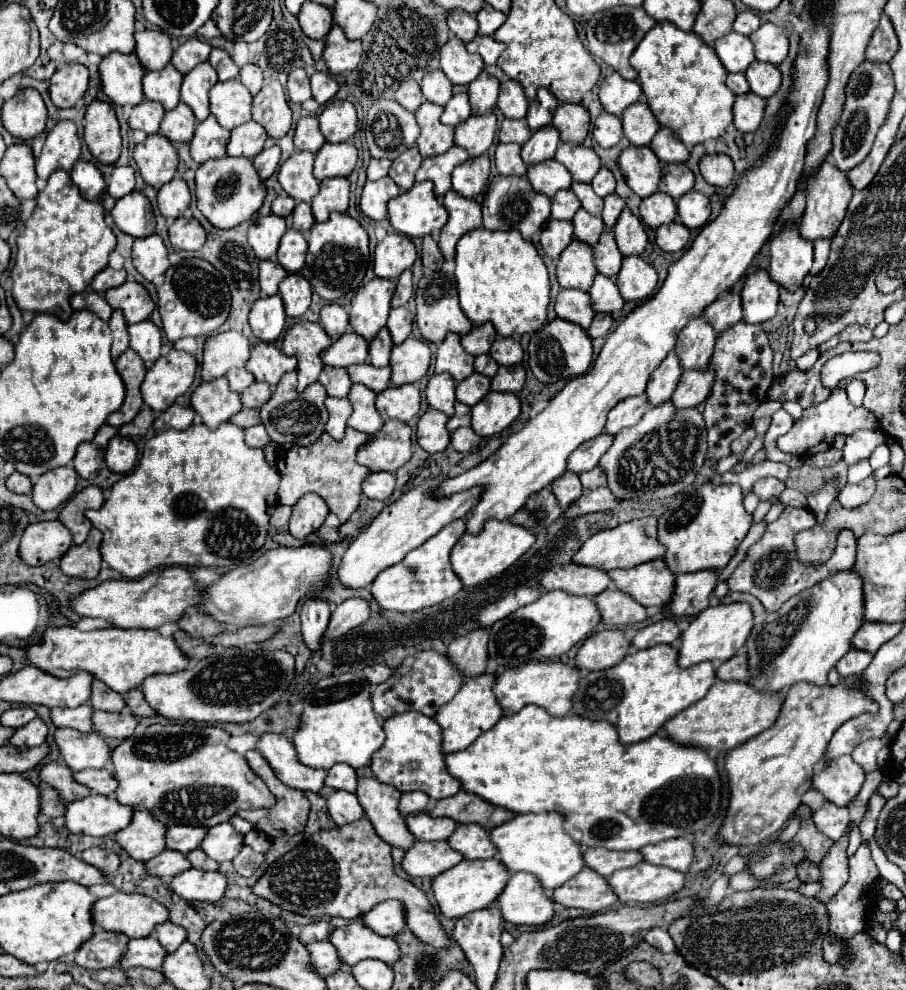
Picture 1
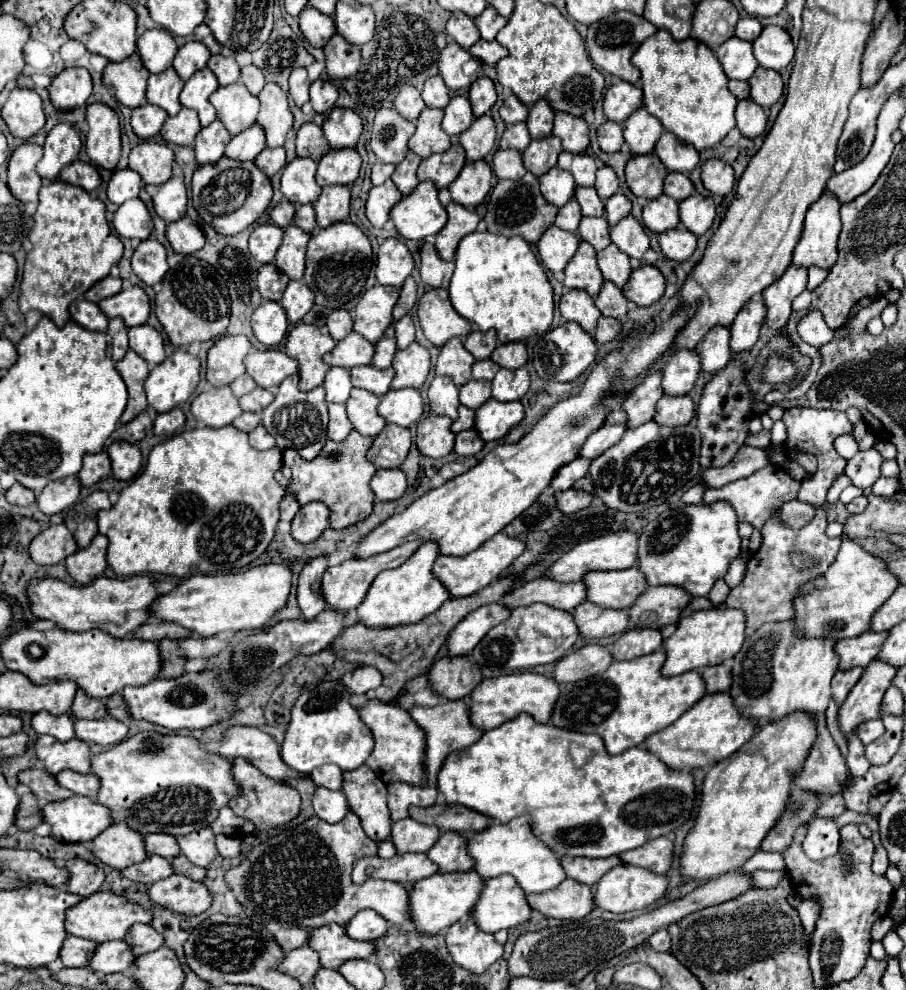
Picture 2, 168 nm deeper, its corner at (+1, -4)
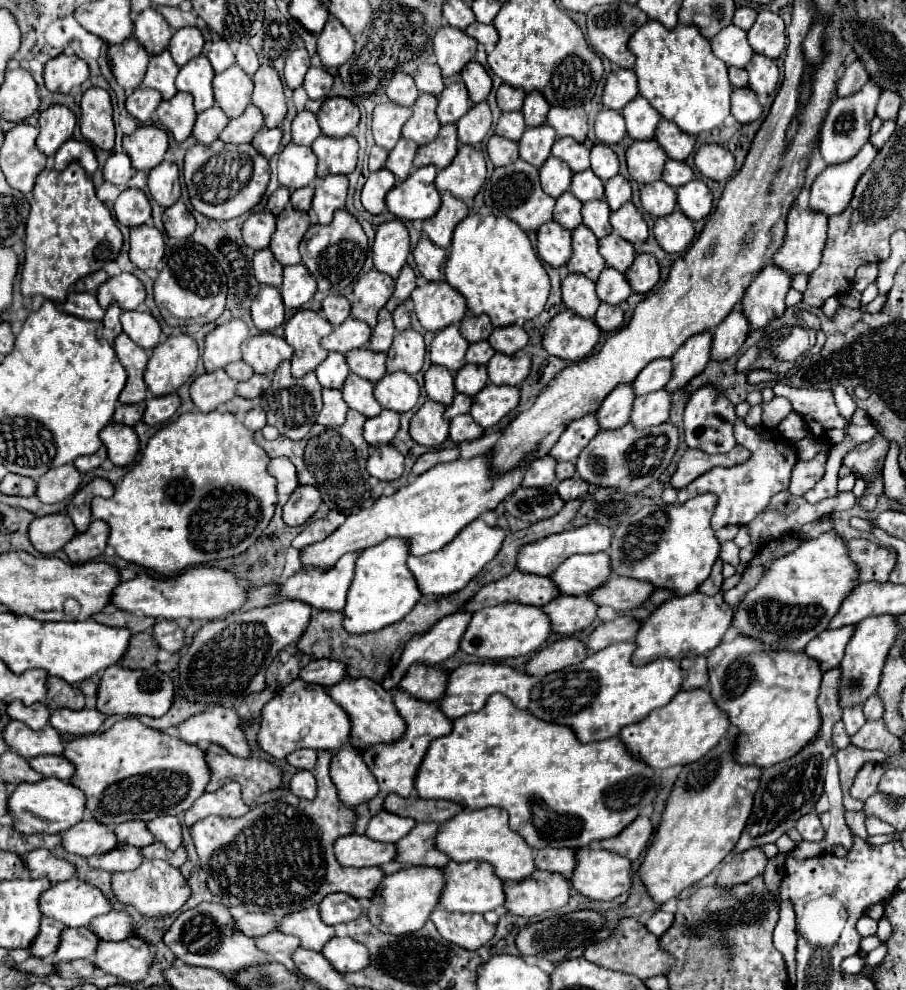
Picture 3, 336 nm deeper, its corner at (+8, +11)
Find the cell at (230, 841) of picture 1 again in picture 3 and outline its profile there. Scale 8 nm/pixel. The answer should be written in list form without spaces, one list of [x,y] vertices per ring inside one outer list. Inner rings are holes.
[[[161,815],[147,823],[149,833],[153,833],[155,841],[163,843],[167,849],[175,851],[181,845],[181,825],[173,815]]]

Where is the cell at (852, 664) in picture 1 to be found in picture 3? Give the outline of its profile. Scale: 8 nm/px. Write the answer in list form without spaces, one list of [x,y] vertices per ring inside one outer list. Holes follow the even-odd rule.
[[[831,669],[823,673],[821,689],[817,697],[819,713],[821,713],[821,729],[817,737],[811,741],[811,745],[805,745],[797,757],[791,757],[789,761],[781,761],[781,765],[773,765],[769,769],[763,769],[759,789],[755,793],[753,801],[753,813],[735,845],[735,851],[745,851],[751,847],[761,847],[767,843],[775,843],[783,833],[787,833],[791,827],[795,827],[797,819],[805,813],[811,813],[815,809],[815,803],[823,795],[823,781],[827,773],[827,759],[833,755],[833,743],[831,743],[831,729],[841,719],[841,705],[837,701],[837,687],[839,687],[839,669]]]

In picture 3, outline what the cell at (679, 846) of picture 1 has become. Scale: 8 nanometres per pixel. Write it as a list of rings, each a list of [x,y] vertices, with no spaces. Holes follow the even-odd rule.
[[[641,815],[637,817],[637,821],[631,821],[631,825],[627,825],[617,837],[611,837],[609,841],[601,841],[601,849],[613,851],[617,855],[635,861],[645,851],[651,837],[653,837],[653,825],[649,817]]]

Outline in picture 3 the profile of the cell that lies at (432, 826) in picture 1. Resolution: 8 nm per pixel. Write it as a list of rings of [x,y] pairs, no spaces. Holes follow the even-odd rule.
[[[381,811],[377,813],[369,825],[365,835],[373,841],[381,841],[381,843],[395,843],[399,841],[403,835],[409,833],[409,829],[413,829],[413,821],[405,819],[405,817],[397,817],[389,811]]]

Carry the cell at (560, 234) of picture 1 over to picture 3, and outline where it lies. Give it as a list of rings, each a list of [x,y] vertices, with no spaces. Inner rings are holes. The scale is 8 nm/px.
[[[555,221],[541,225],[537,231],[537,253],[551,267],[567,265],[571,259],[571,231]]]

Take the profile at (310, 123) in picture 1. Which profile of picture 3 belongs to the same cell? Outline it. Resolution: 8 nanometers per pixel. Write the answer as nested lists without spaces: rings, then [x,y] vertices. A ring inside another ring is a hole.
[[[311,111],[297,113],[291,125],[291,135],[293,135],[295,145],[311,145],[321,135],[317,117]]]

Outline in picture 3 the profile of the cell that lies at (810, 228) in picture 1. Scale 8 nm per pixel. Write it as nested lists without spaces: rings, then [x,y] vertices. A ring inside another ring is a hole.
[[[791,209],[787,215],[785,239],[773,255],[773,265],[785,269],[791,277],[797,273],[811,275],[821,263],[827,241],[827,219],[821,213]]]

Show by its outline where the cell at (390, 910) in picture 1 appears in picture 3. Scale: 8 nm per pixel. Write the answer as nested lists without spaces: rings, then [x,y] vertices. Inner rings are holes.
[[[331,893],[321,901],[319,915],[321,915],[323,923],[337,925],[337,923],[347,923],[347,921],[357,919],[361,915],[361,907],[359,907],[357,899],[351,895]]]

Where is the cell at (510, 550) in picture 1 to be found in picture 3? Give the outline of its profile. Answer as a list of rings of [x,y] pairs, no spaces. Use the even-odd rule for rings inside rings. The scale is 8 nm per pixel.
[[[475,519],[471,525],[467,525],[449,545],[435,553],[427,553],[423,557],[409,557],[407,567],[413,573],[417,587],[423,595],[445,595],[455,593],[463,589],[477,573],[497,555],[497,549],[501,549],[501,543],[505,539],[505,531],[499,527],[489,527],[481,519]]]

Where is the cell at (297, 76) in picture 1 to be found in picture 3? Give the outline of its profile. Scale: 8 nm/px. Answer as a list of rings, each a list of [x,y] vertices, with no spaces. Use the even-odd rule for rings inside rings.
[[[297,49],[287,57],[285,63],[285,83],[289,89],[297,89],[303,85],[305,73],[309,69],[309,53],[305,49]]]

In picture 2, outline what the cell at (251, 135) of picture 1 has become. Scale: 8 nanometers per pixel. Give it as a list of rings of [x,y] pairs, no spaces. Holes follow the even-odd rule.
[[[252,124],[244,132],[236,134],[226,146],[226,156],[232,160],[254,160],[260,150],[266,148],[264,130],[258,124]]]

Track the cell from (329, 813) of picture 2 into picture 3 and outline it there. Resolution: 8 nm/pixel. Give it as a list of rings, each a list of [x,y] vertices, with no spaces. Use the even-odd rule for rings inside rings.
[[[297,771],[291,781],[289,781],[289,789],[291,793],[295,793],[297,797],[303,799],[315,799],[315,791],[317,791],[317,783],[311,771]]]

